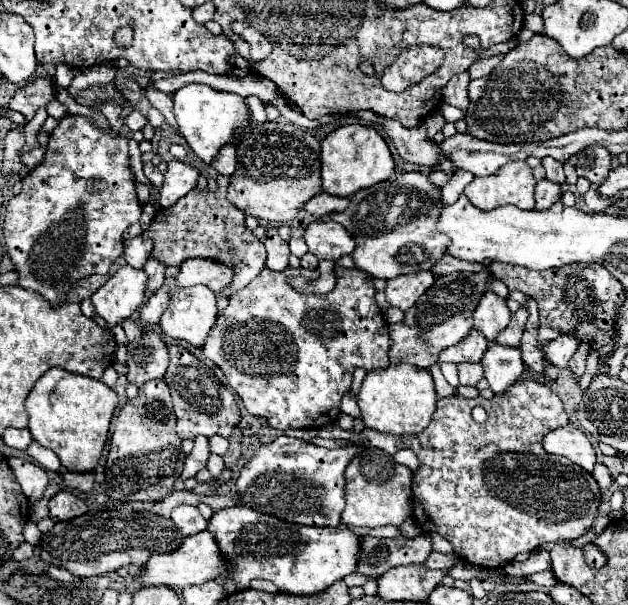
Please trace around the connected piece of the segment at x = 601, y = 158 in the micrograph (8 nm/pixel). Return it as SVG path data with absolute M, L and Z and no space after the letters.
M598 144L586 146L580 154L574 154L568 160L568 164L572 164L576 168L578 176L584 176L594 186L598 186L600 182L606 180L606 176L610 172L610 162L612 162L610 152Z

